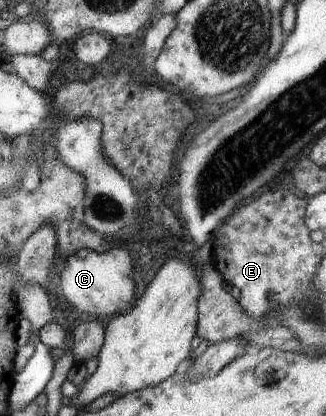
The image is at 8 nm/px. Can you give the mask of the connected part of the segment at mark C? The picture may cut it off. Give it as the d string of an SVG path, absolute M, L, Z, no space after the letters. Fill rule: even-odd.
M119 247L107 251L79 250L60 267L61 289L67 301L90 317L102 319L129 313L136 303L133 264L126 250Z

